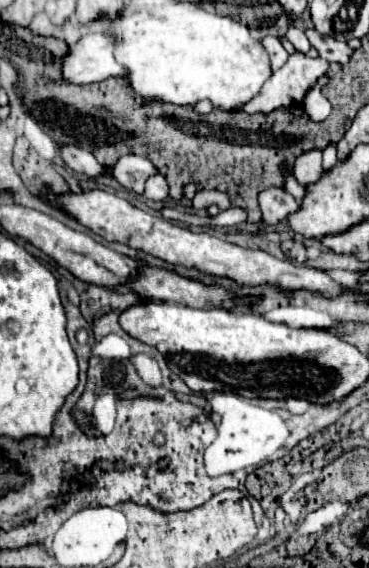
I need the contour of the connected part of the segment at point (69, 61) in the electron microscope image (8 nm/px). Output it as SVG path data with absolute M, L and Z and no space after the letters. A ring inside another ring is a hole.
M101 29L87 33L85 37L81 37L81 41L75 47L71 47L71 53L63 59L63 79L83 85L83 83L103 81L107 77L123 77L127 69L119 69L119 63L113 57L113 47L115 47L115 37L111 37L111 33Z

